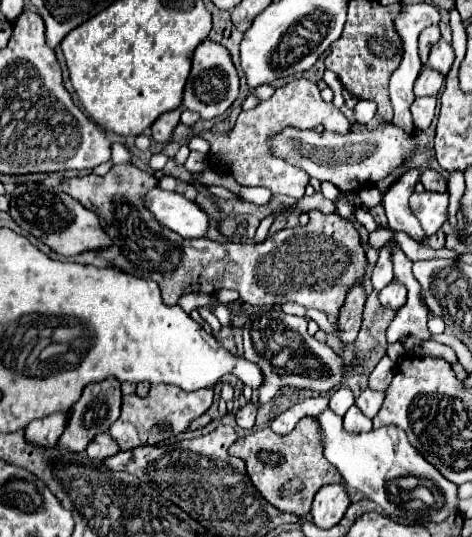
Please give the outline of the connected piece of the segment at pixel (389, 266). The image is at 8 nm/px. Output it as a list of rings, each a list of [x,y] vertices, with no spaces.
[[[389,240],[383,248],[379,248],[379,260],[377,260],[377,264],[373,268],[373,276],[371,276],[375,290],[385,288],[393,280],[393,262],[391,262],[393,250],[399,250],[397,240]]]

